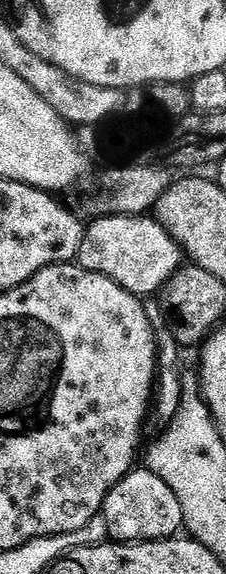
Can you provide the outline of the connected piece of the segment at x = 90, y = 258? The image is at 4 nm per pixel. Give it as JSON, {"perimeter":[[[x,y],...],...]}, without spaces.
{"perimeter":[[[102,216],[106,217],[98,217],[86,225],[86,234],[76,258],[77,265],[120,283],[120,287],[124,287],[124,291],[128,291],[133,297],[146,299],[154,295],[154,292],[157,294],[169,283],[171,275],[182,268],[182,248],[153,216]]]}

